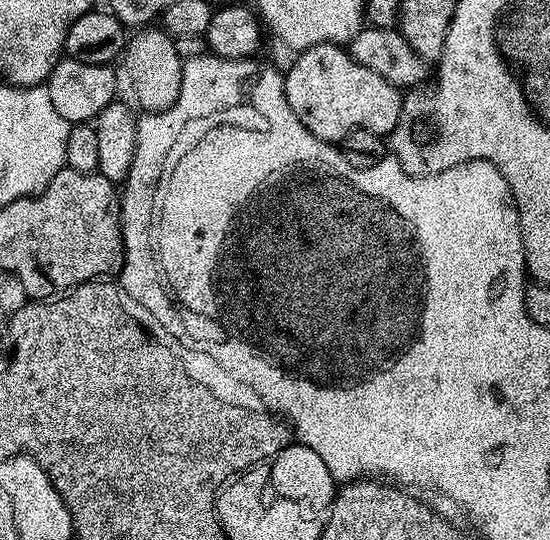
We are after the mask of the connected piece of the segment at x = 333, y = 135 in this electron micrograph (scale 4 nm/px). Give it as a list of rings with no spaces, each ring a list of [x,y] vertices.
[[[339,44],[306,48],[284,73],[285,93],[295,118],[320,140],[340,142],[351,130],[371,130],[388,134],[401,117],[402,93],[397,85],[384,80],[375,70],[359,66]]]

